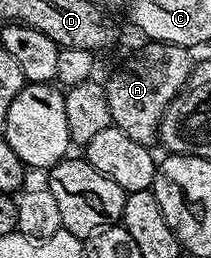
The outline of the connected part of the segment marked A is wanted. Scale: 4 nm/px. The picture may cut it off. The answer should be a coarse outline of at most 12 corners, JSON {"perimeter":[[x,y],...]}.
{"perimeter":[[146,42],[105,81],[112,124],[152,146],[195,66]]}

